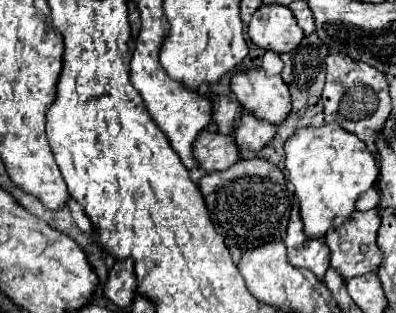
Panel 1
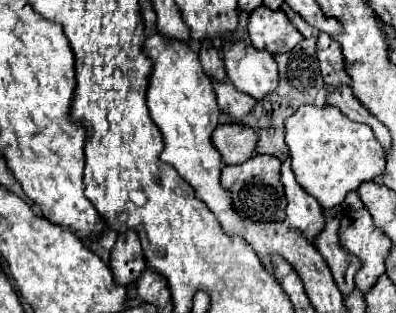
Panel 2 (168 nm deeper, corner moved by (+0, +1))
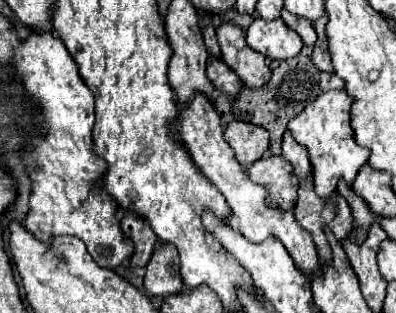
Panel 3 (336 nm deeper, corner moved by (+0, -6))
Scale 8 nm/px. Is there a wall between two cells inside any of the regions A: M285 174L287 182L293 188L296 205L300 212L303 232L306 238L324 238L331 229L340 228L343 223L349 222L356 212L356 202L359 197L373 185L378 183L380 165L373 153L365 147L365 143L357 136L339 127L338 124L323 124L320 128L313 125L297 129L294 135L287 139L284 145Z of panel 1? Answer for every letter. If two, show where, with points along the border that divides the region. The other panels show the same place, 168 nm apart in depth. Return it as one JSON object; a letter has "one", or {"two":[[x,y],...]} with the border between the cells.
{"A":"one"}

